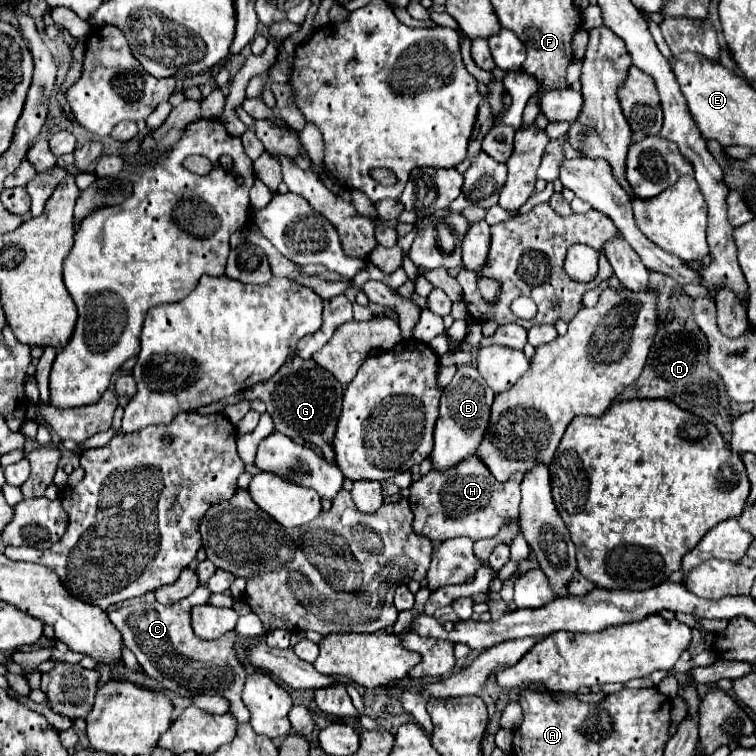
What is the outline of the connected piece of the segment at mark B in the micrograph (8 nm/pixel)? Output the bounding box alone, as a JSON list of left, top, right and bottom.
[431,365,495,471]

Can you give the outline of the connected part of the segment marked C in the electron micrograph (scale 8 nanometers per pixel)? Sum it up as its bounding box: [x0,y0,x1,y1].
[109,585,249,723]

